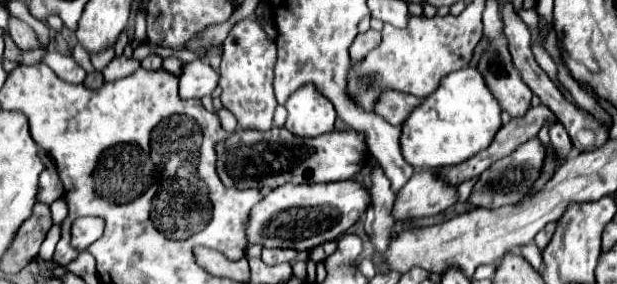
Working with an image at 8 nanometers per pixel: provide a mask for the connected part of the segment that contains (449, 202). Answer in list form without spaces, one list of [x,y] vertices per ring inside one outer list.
[[[417,169],[413,177],[395,195],[393,219],[413,219],[443,213],[453,207],[457,199],[457,187],[443,183],[435,169]]]

